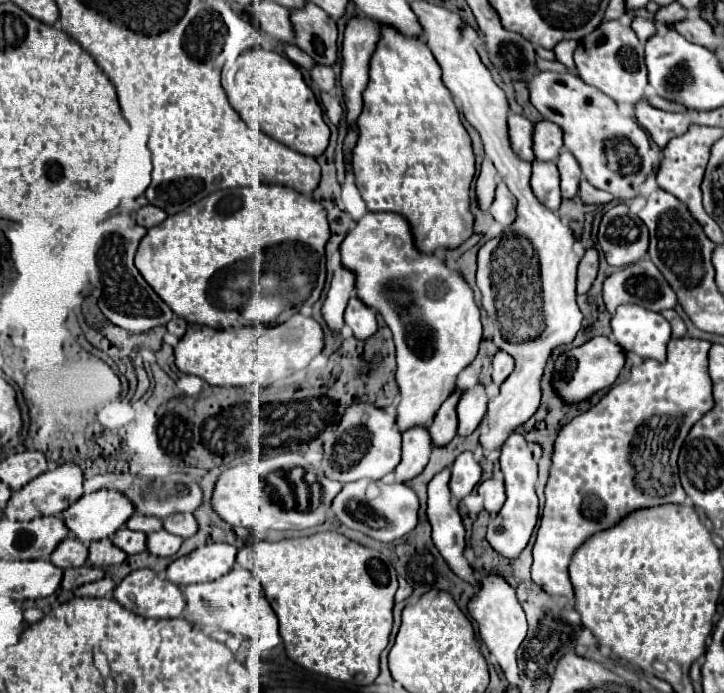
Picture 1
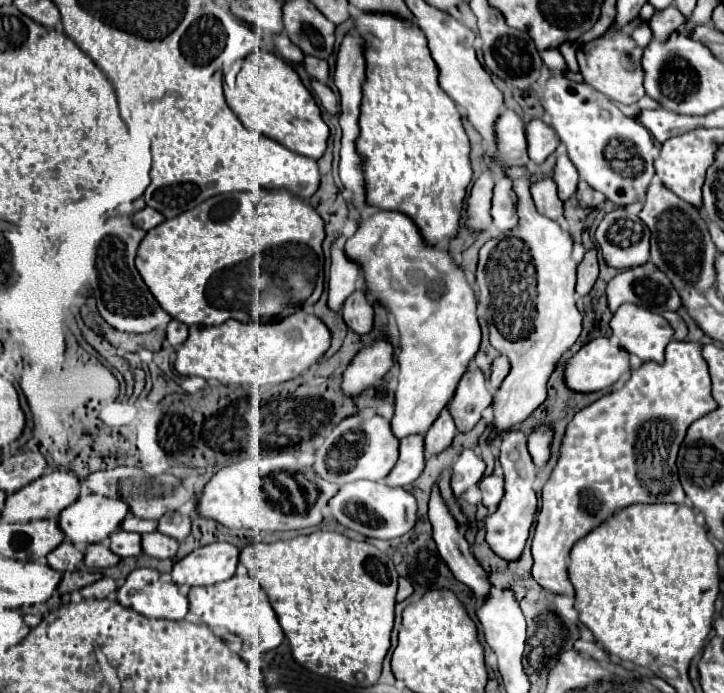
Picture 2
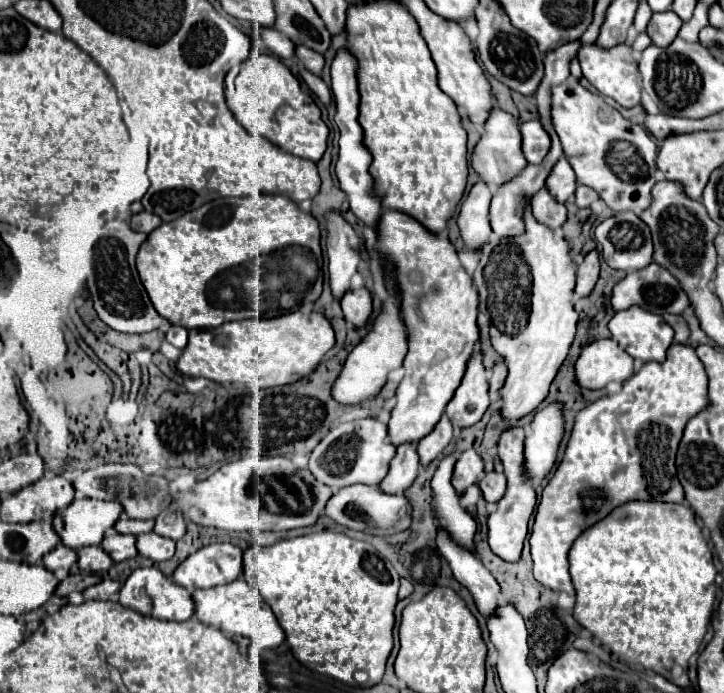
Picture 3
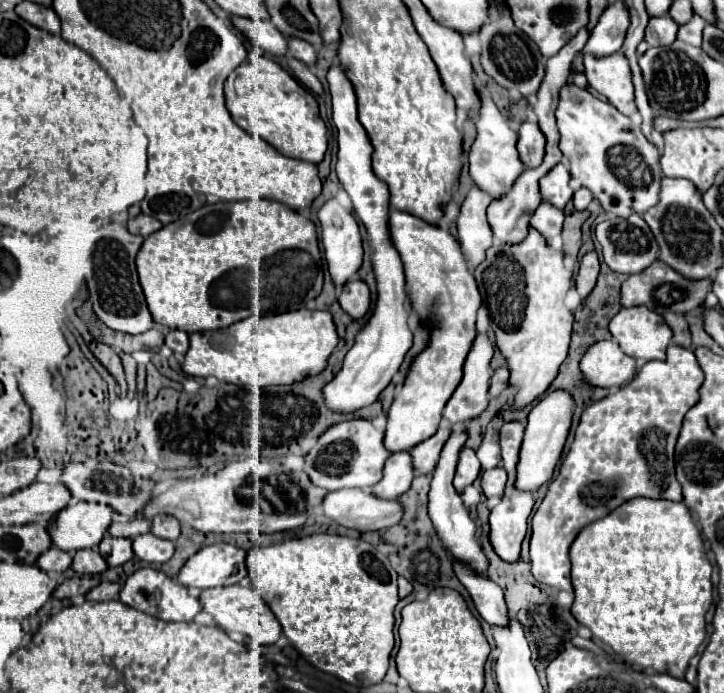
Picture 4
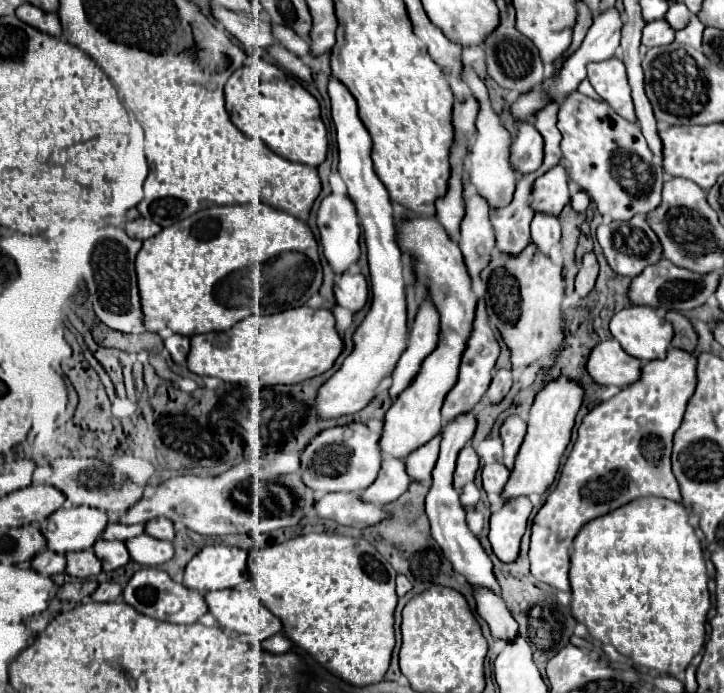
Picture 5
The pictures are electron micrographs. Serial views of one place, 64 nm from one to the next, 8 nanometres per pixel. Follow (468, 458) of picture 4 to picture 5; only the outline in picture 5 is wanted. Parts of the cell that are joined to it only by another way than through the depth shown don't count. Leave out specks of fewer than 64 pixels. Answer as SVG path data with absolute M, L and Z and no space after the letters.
M466 444L462 448L462 452L458 454L458 462L456 462L456 472L454 472L454 488L460 492L464 488L466 482L472 482L476 472L478 472L478 456L474 452L474 448L470 444Z

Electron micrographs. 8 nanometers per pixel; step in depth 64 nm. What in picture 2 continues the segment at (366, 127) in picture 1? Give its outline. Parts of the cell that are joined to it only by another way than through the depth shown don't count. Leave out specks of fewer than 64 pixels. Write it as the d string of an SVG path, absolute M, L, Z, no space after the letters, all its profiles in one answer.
M362 14L356 18L356 32L366 40L366 82L364 82L364 98L362 98L362 114L360 114L360 136L356 140L356 150L362 156L362 174L364 174L364 186L366 186L366 204L378 210L396 210L412 218L412 222L418 226L424 242L428 246L436 246L442 240L450 240L458 236L460 230L460 220L462 220L462 208L464 208L464 198L466 198L466 188L472 180L472 166L470 166L470 142L468 136L462 128L460 114L456 110L456 104L452 98L440 88L438 84L438 68L436 62L430 56L426 38L422 30L416 24L406 24L404 20L398 20L396 16L390 14Z

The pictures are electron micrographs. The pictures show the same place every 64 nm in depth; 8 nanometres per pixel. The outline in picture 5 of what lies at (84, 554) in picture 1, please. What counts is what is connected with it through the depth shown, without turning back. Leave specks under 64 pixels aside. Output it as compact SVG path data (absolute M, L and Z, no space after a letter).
M42 550L38 556L34 556L32 560L32 568L44 576L52 576L52 574L60 574L66 570L66 556L58 554L58 552L50 552L50 550Z

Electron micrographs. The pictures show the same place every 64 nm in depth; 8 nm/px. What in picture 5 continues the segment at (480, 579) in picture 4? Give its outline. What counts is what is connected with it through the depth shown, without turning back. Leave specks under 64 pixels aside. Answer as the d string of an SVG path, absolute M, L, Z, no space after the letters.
M472 586L472 594L476 600L476 610L482 620L488 622L492 634L500 640L512 640L518 634L518 624L508 612L502 596L482 586Z

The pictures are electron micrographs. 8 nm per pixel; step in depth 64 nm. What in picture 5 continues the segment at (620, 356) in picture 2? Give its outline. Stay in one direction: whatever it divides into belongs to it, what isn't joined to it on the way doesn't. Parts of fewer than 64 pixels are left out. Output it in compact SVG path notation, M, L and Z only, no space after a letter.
M608 340L592 348L586 360L586 370L596 384L624 388L638 380L640 360L626 354L616 340Z

